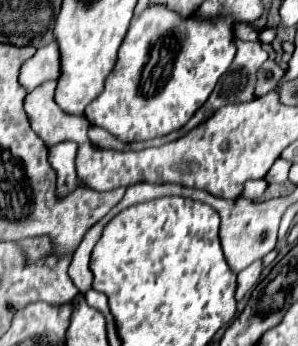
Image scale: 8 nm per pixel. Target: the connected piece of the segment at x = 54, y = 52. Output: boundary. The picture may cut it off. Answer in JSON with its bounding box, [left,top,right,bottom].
[20,42,60,90]

